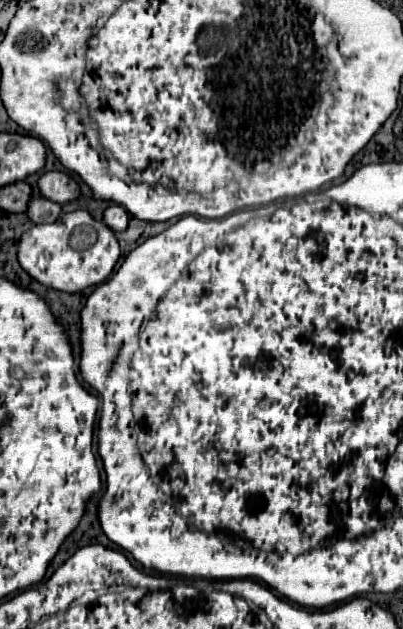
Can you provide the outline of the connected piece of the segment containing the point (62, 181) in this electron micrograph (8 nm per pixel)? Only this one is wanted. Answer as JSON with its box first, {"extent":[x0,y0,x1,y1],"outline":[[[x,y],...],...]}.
{"extent":[38,171,80,205],"outline":[[[62,171],[44,173],[38,181],[38,187],[44,197],[48,197],[60,205],[66,205],[80,197],[80,185],[70,175],[62,173]]]}

